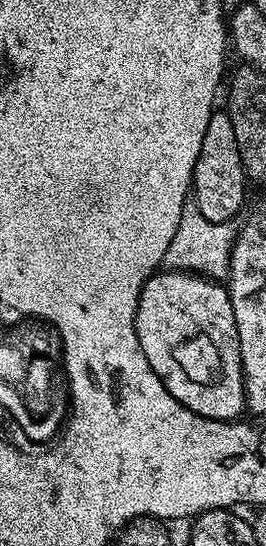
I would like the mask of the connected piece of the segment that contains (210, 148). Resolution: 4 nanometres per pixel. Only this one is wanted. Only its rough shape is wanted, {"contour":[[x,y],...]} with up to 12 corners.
{"contour":[[214,110],[191,199],[207,221],[236,220],[245,166],[228,110]]}

